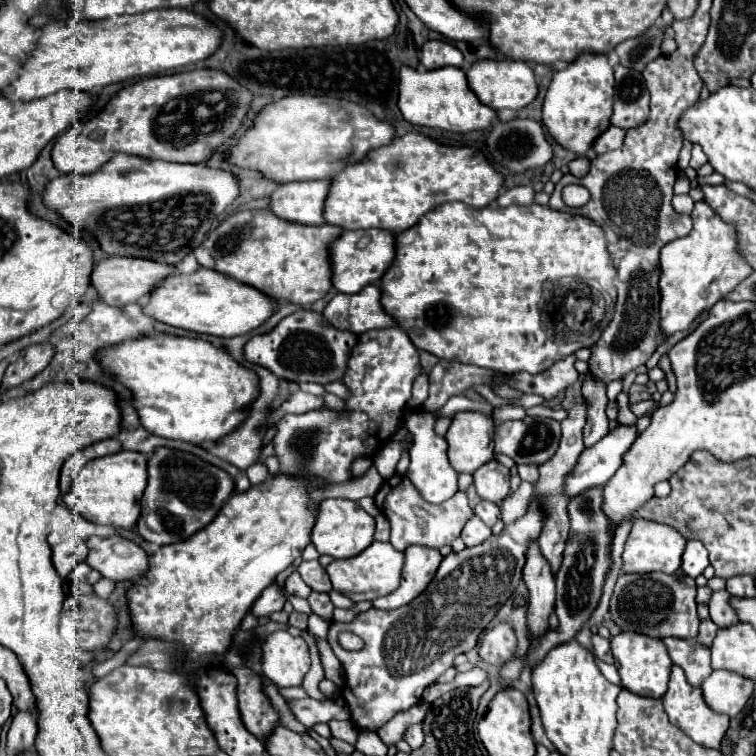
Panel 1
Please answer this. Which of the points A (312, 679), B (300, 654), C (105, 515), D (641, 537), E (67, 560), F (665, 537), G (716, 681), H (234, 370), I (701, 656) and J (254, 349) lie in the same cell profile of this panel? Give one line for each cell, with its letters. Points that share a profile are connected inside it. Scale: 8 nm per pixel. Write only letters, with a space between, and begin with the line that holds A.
A
B
C
D F
E
G
H
I
J

